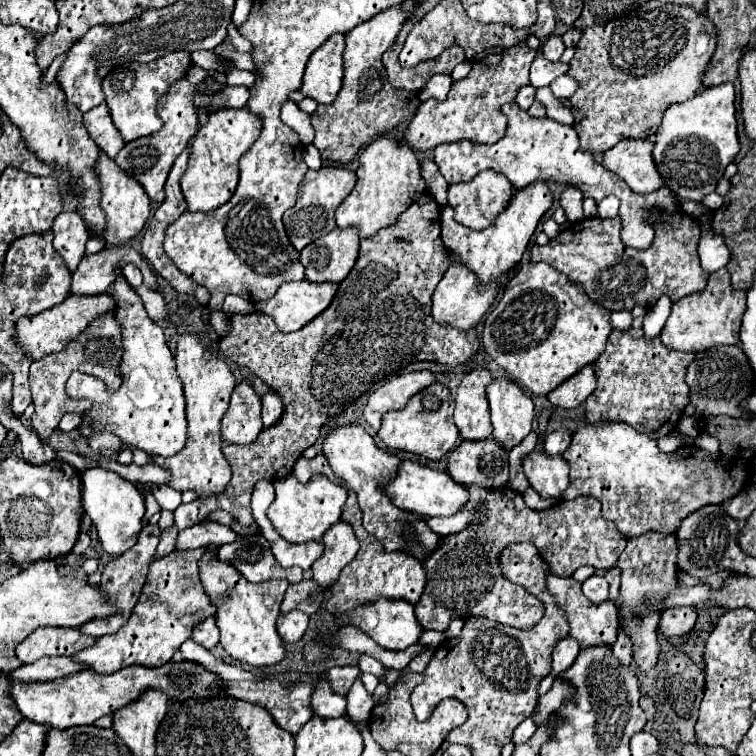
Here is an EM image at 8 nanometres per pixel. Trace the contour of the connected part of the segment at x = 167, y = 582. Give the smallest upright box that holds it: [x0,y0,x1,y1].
[72,548,214,674]

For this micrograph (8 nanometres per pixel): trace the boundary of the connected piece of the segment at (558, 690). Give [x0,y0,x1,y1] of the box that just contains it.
[532,678,576,725]

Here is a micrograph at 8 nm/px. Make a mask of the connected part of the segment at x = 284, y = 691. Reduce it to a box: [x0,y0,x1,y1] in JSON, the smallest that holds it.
[228,682,313,734]

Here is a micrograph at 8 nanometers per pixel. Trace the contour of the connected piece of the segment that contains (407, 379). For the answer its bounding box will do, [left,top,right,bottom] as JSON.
[364,370,436,430]

